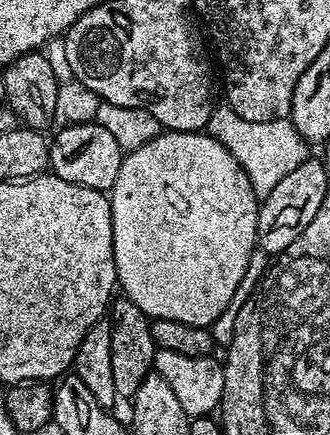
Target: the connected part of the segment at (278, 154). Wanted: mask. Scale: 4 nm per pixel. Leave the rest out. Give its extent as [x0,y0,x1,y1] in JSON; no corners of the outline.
[206,104,310,200]

